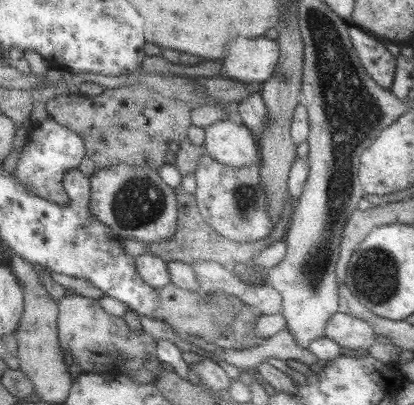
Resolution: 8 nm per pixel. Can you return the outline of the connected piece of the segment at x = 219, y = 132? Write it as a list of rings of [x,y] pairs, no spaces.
[[[237,120],[216,122],[204,128],[202,146],[212,159],[232,167],[259,162],[256,136]]]

